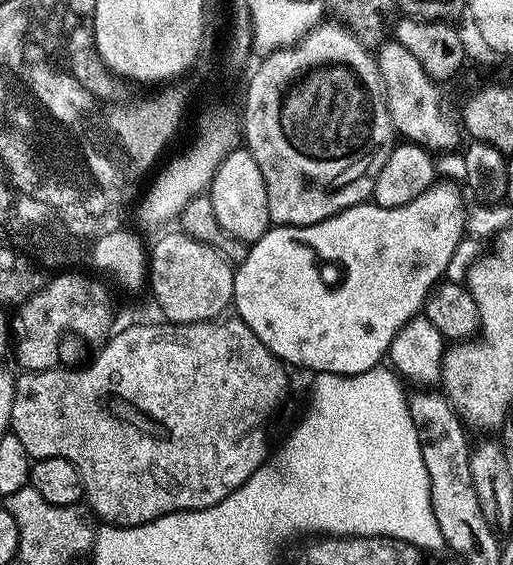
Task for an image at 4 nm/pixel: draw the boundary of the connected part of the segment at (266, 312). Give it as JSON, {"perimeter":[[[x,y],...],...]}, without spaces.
{"perimeter":[[[435,184],[429,187],[408,204],[396,208],[384,208],[373,204],[353,206],[336,216],[332,216],[323,222],[317,222],[311,226],[275,226],[271,225],[270,231],[260,240],[250,246],[250,251],[245,260],[235,269],[234,272],[234,301],[233,309],[238,309],[237,317],[274,354],[274,357],[281,360],[287,367],[299,366],[302,370],[310,370],[314,374],[359,374],[375,369],[378,362],[387,357],[390,352],[390,345],[402,328],[411,320],[423,313],[426,300],[433,292],[435,286],[443,281],[446,269],[462,242],[462,234],[467,233],[466,215],[468,206],[462,203],[458,190],[454,186],[441,186]]]}

